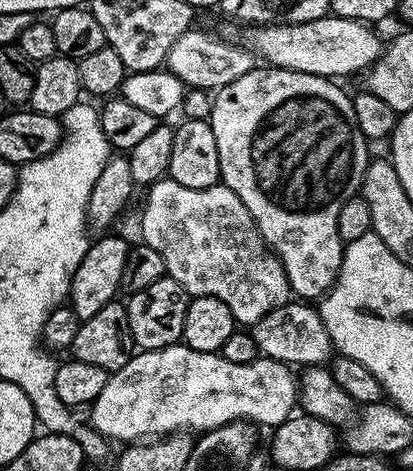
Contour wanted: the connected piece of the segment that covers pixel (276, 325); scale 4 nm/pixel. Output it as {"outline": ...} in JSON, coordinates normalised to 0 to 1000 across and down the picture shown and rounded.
{"outline":[[[717,635],[700,637],[697,645],[654,660],[654,669],[634,669],[634,677],[625,677],[625,686],[608,692],[610,718],[637,756],[709,779],[801,769],[809,735],[789,703],[789,686],[780,686],[772,654],[755,650],[753,656],[746,648],[753,645],[729,643]]]}

